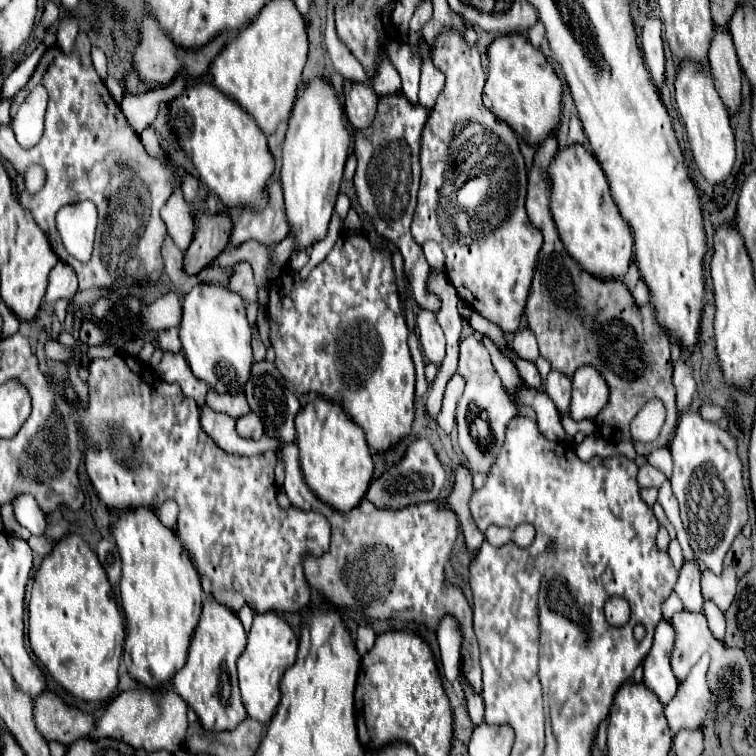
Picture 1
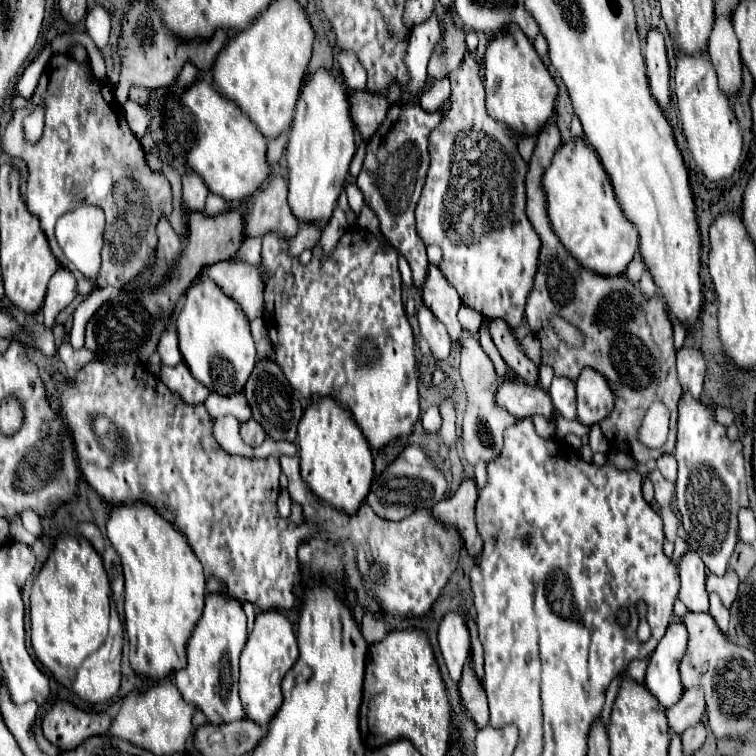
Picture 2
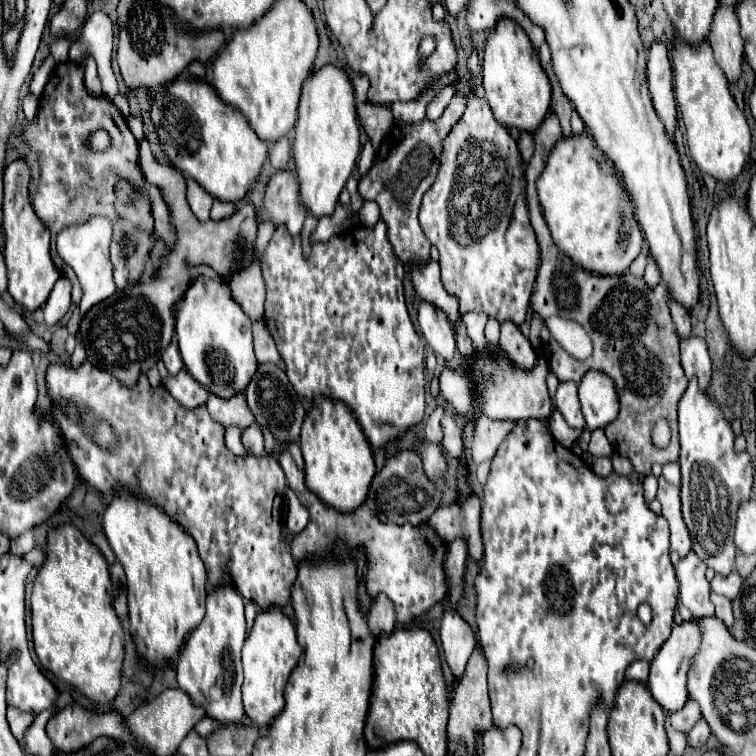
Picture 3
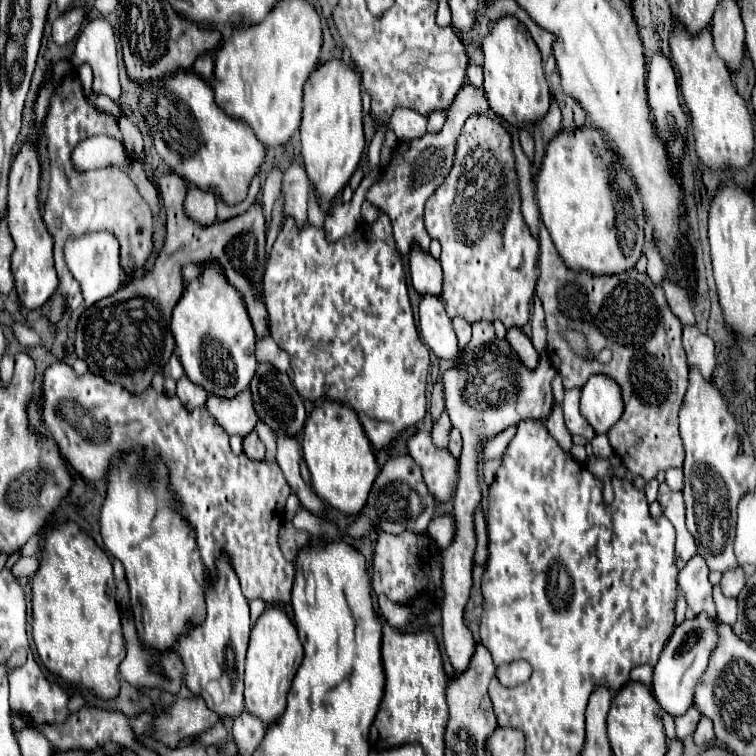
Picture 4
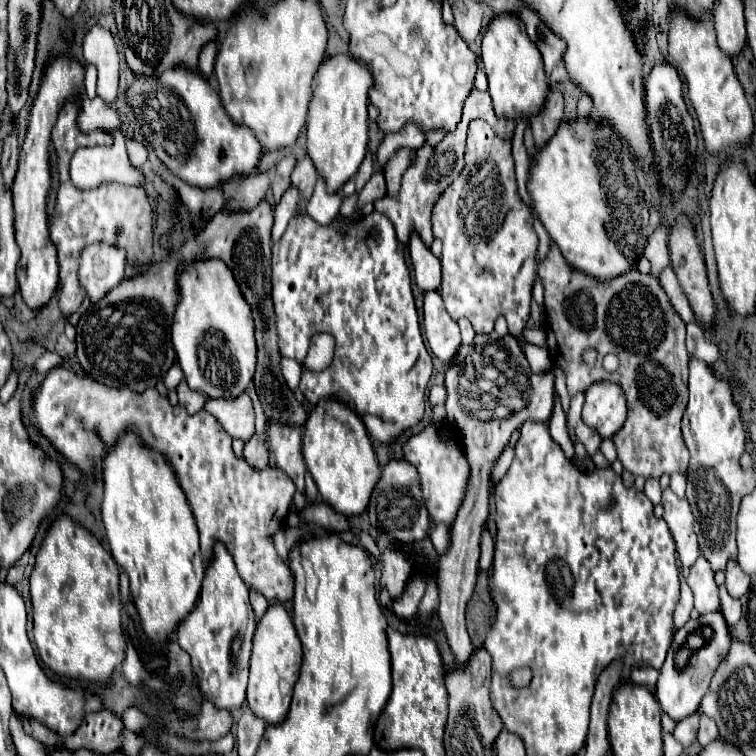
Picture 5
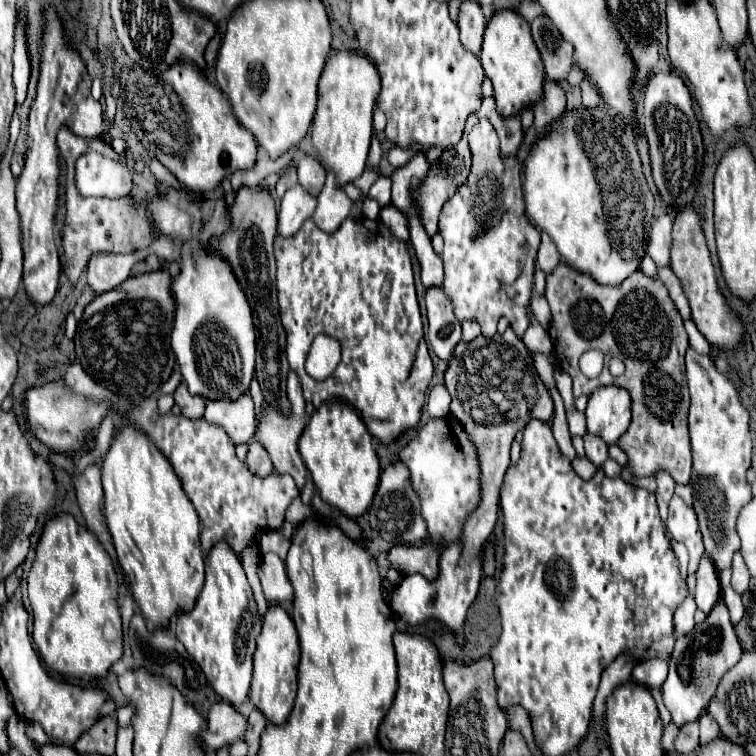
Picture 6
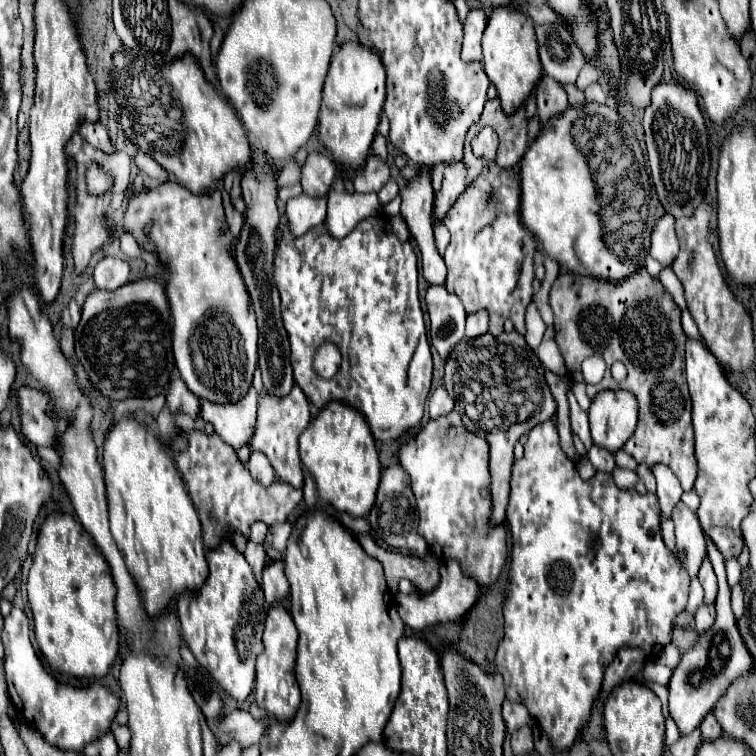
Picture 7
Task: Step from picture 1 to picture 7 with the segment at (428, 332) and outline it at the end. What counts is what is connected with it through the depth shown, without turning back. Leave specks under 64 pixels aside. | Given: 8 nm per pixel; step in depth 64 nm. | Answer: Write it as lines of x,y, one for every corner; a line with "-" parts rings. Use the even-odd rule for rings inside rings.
430,286
424,300
430,316
430,342
440,356
448,356
464,338
468,314
464,312
460,298
446,292
444,286

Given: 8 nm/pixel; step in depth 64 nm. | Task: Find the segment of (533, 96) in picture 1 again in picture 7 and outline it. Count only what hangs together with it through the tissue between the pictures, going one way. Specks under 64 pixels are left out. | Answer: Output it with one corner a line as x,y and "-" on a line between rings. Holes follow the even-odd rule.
496,6
488,18
488,26
482,38
484,48
484,68
490,82
498,90
498,98
506,114
516,112
524,100
530,96
534,84
542,76
540,58
538,58
538,44
534,34
534,22
522,10
512,6

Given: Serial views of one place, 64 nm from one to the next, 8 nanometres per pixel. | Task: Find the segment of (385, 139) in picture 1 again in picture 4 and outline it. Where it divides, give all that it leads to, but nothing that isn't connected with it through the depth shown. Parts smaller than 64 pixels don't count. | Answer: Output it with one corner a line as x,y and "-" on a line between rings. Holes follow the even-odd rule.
468,84
468,88
462,88
462,92
456,96
454,106
448,112
442,132
436,136
424,134
424,138
408,142
408,150
398,158
396,164
392,164
392,168
388,168
382,174
378,184
374,184
366,194
366,200
370,200
378,210
382,210
390,216
396,246
398,246
400,254
404,254
404,256
410,252
410,248
414,244
418,244
424,252
428,252
428,248
430,248
430,236
424,228
424,204
426,204
428,196
432,196
432,192
436,192
436,188
440,188
440,184
444,184
444,180
448,178
448,172
452,170
460,132
462,132
468,116
472,116
472,112
484,112
486,116
490,116
490,120
496,120
496,124
504,124
502,118
492,114
486,94
480,88
474,88
472,84

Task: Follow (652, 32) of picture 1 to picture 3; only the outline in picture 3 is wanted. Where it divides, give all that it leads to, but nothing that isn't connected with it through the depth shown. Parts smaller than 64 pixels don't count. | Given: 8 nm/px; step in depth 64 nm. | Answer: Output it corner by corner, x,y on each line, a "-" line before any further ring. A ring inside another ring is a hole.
654,42
648,52
648,90
658,118
662,120
666,134
674,138
678,130
678,104
674,98
672,64
664,44

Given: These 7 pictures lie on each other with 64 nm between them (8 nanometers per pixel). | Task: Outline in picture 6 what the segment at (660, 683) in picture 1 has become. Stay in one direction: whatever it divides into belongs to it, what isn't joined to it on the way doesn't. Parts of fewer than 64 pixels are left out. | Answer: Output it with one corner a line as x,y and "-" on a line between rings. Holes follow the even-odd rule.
720,594
716,608
712,608
712,612
708,614
708,620
696,626
688,636
676,640
674,652
668,662
670,672
666,682
662,684
662,694
664,694
664,704
672,714
672,722
678,728
696,722
706,712
712,696
716,694
716,684
720,684
728,668
736,666
736,660
740,660
740,652
742,644
734,632
734,624
730,622
730,612

